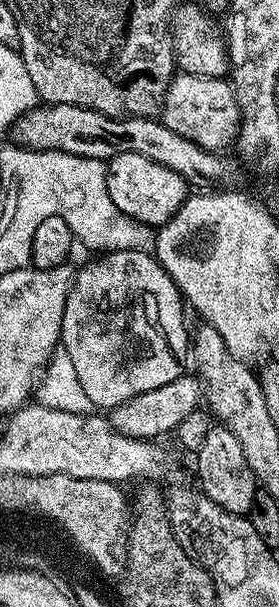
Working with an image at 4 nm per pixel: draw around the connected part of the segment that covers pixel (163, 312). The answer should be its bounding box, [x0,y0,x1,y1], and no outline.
[60,250,190,410]

